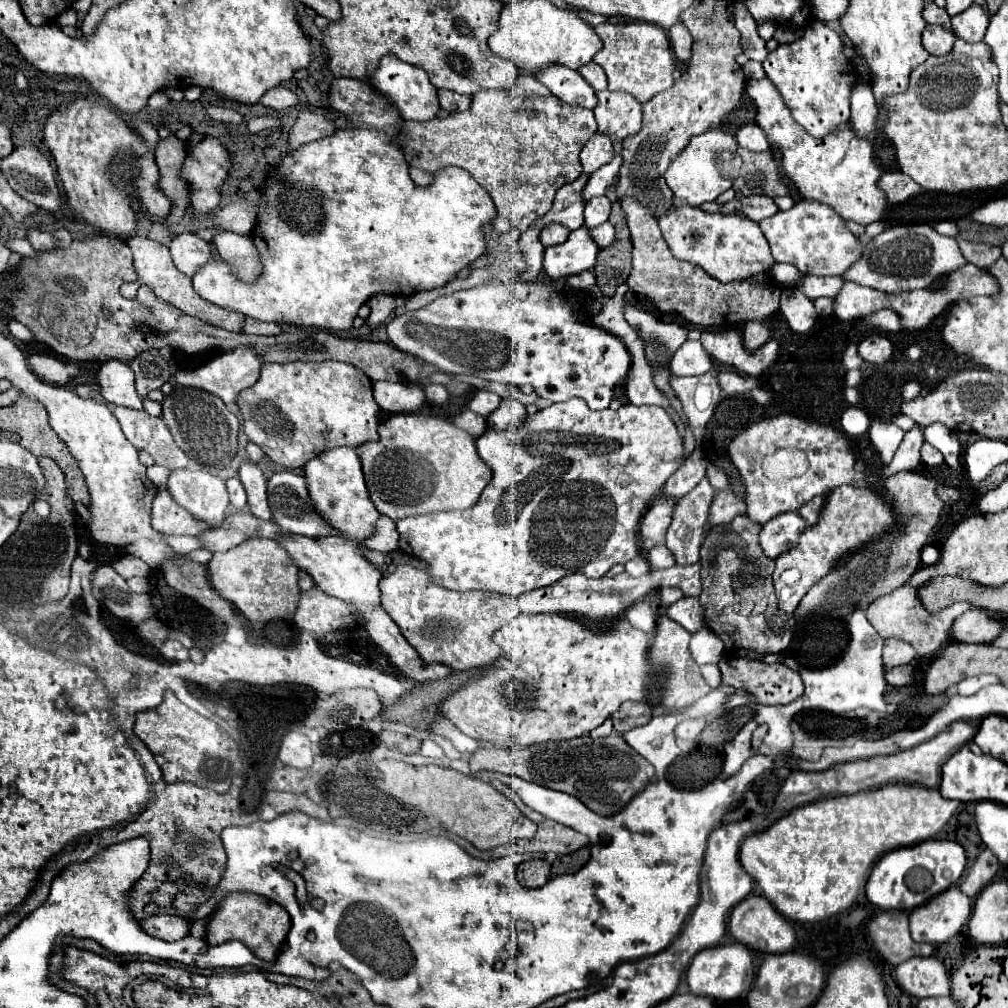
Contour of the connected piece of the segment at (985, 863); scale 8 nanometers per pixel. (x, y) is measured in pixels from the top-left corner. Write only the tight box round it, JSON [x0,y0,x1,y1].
[959,849,999,897]

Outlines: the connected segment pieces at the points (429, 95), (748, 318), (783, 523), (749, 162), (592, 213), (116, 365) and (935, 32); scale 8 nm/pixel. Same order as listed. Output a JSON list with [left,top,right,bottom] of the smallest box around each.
[[371,55,439,121],[619,197,781,351],[759,513,807,559],[733,149,789,197],[585,195,611,227],[97,359,143,411],[923,25,955,55]]

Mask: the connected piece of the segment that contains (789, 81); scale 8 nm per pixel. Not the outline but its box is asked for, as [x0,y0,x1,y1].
[763,21,859,137]

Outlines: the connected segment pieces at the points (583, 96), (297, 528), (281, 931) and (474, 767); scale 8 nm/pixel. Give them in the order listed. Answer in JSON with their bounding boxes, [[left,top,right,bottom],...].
[[535,67,597,109],[267,471,337,537],[207,893,291,961],[469,737,655,815]]

